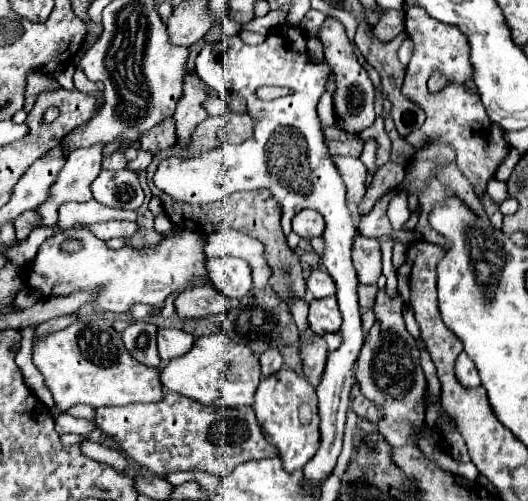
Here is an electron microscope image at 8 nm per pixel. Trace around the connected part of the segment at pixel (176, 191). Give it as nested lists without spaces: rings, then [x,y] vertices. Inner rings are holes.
[[[282,24],[266,36],[264,44],[248,46],[242,38],[228,36],[220,42],[210,44],[210,60],[204,68],[206,78],[218,78],[218,86],[228,88],[234,94],[240,94],[248,102],[248,114],[254,120],[254,136],[246,140],[242,146],[216,146],[212,150],[202,150],[192,158],[170,156],[164,158],[154,174],[154,184],[162,192],[170,194],[176,200],[190,200],[186,204],[212,204],[230,196],[238,190],[256,190],[268,188],[272,196],[282,206],[282,230],[290,232],[290,220],[296,212],[304,208],[318,210],[326,220],[324,240],[326,250],[322,262],[328,274],[336,282],[336,298],[342,314],[340,336],[342,344],[338,350],[328,354],[326,368],[322,380],[316,388],[318,392],[318,414],[320,414],[320,434],[322,442],[316,456],[304,466],[306,478],[314,484],[322,482],[336,466],[336,460],[342,450],[342,436],[346,424],[348,396],[354,384],[354,368],[358,360],[358,352],[364,344],[360,304],[358,304],[358,276],[354,272],[354,264],[350,262],[350,248],[356,236],[354,222],[346,208],[346,186],[342,176],[338,176],[338,168],[334,168],[334,160],[330,154],[328,140],[322,130],[322,122],[318,118],[318,102],[326,92],[330,80],[330,66],[326,60],[314,60],[306,48],[306,34],[298,26]],[[260,86],[286,86],[292,88],[292,94],[276,98],[272,102],[258,102],[254,98],[254,90]]]

